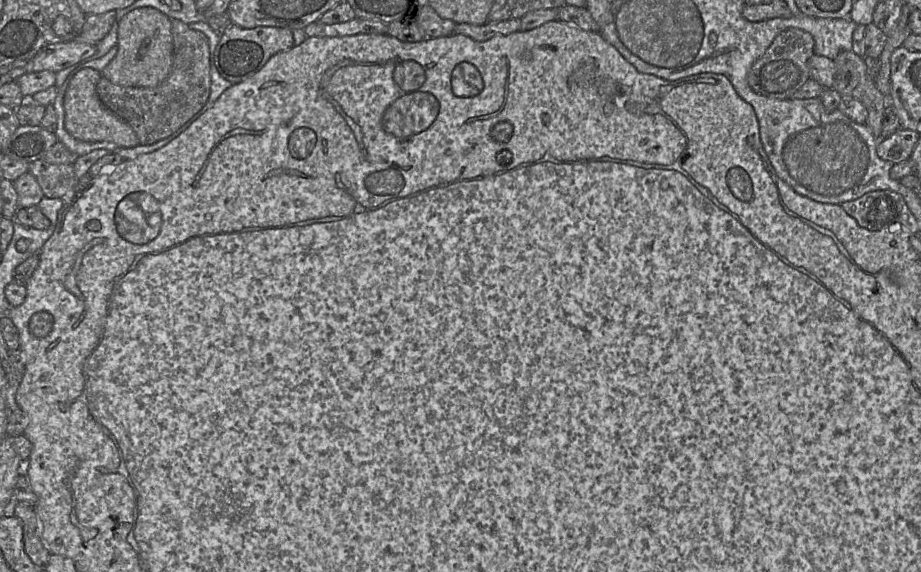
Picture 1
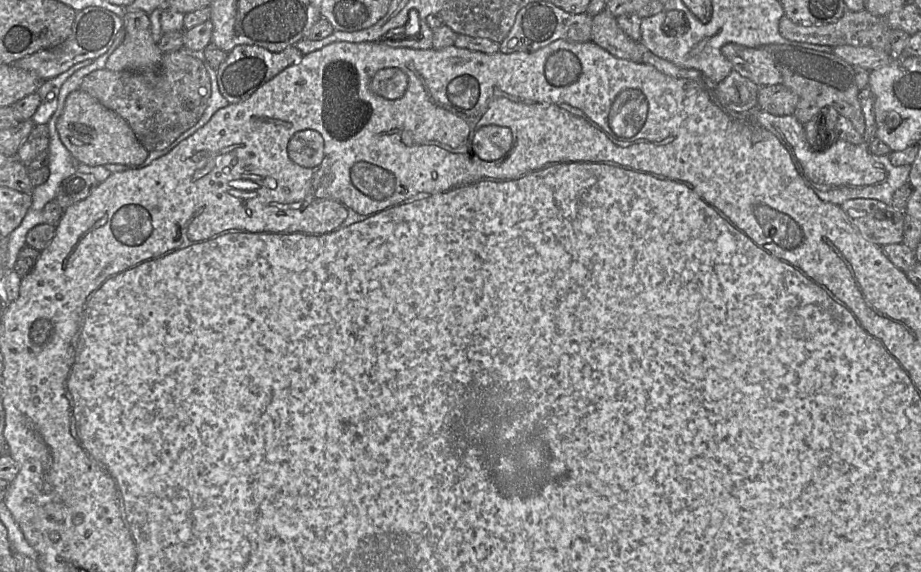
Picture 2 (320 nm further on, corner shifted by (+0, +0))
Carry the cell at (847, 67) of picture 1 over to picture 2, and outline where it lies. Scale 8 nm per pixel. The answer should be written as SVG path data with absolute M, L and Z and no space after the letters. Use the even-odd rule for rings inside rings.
M768 44L758 47L772 59L781 74L784 86L798 97L793 115L804 126L820 110L827 106L834 107L841 116L851 121L860 135L864 135L865 118L859 102L860 90L856 85L854 67L834 53L793 47L782 44Z

